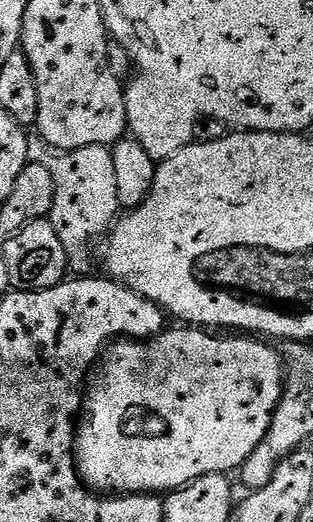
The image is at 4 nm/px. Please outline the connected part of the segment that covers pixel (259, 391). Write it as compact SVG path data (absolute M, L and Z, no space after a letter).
M171 328L165 329L163 332L156 335L155 338L150 338L147 340L120 340L115 343L111 347L112 355L108 358L108 382L104 382L100 386L100 390L91 391L90 401L86 406L86 417L79 423L78 433L76 436L76 464L80 472L80 477L84 479L85 483L93 491L96 492L115 492L120 496L127 496L130 494L146 494L149 492L161 492L160 490L164 490L163 492L171 492L174 490L180 489L182 486L189 486L194 480L198 480L202 476L206 476L207 474L227 474L231 475L233 472L239 471L240 467L243 466L244 461L251 456L254 452L254 448L258 448L258 444L262 444L262 440L266 436L266 432L270 428L270 424L272 423L272 417L274 416L274 412L278 408L278 404L280 403L281 396L284 395L284 388L286 385L286 362L284 366L284 362L280 359L280 354L275 350L272 346L267 346L267 341L258 340L262 342L255 342L255 337L252 336L232 336L236 338L215 338L215 333L209 332L204 328L180 328L184 330L171 330Z

